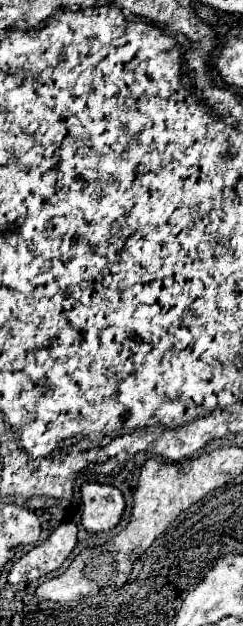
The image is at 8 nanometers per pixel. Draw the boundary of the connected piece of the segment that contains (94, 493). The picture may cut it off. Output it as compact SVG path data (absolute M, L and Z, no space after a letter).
M85 483L81 487L83 497L83 527L87 531L111 531L119 525L125 511L125 499L113 485Z

